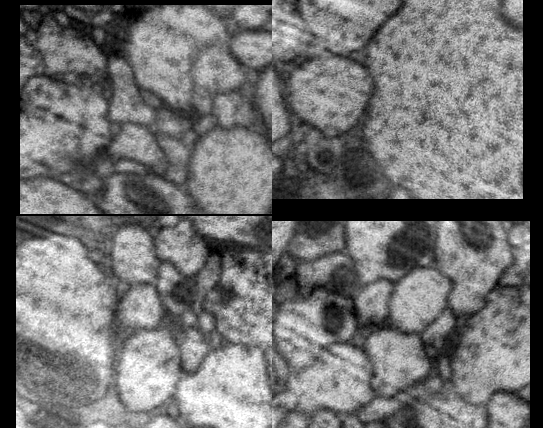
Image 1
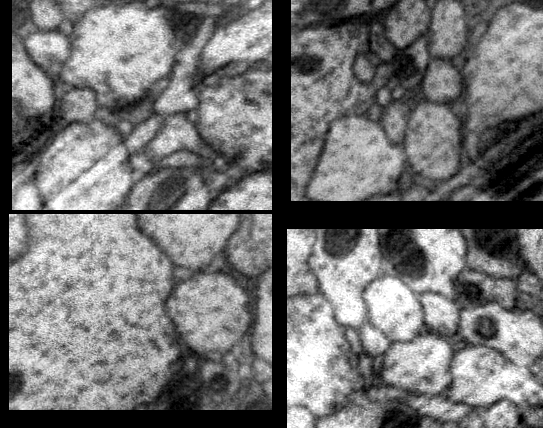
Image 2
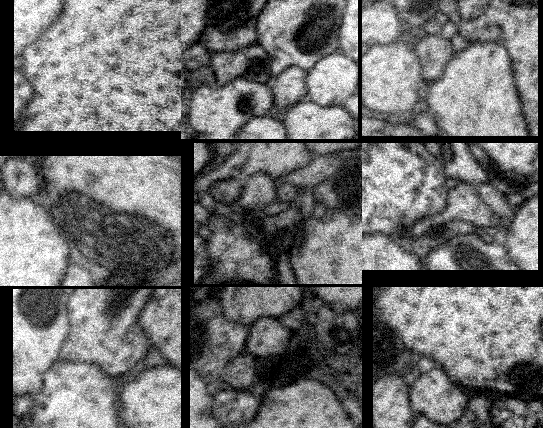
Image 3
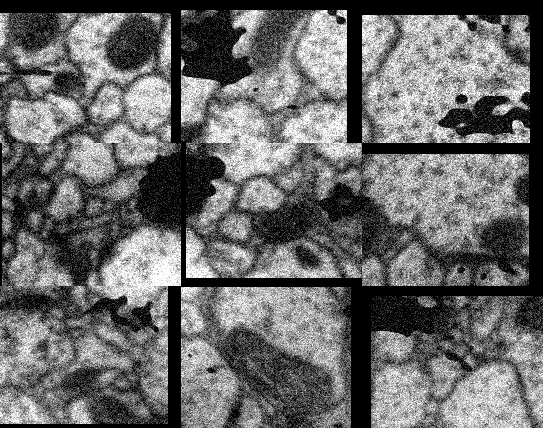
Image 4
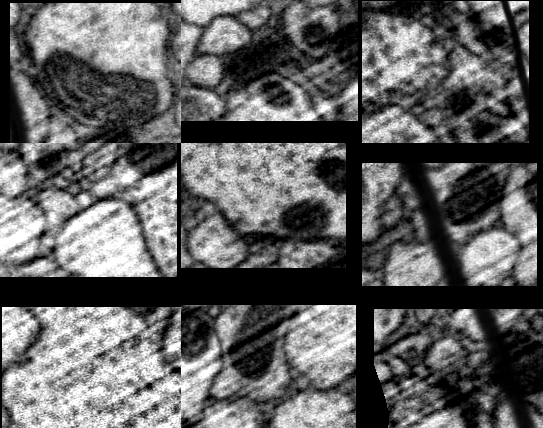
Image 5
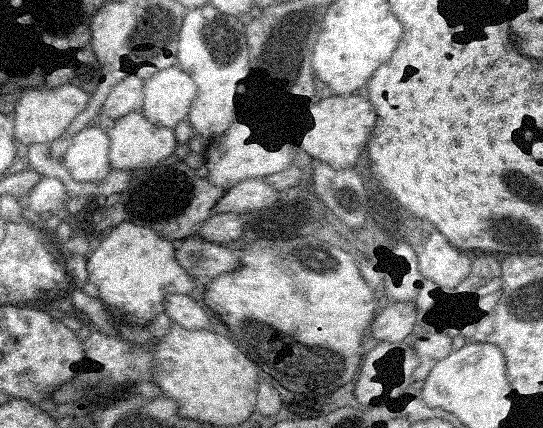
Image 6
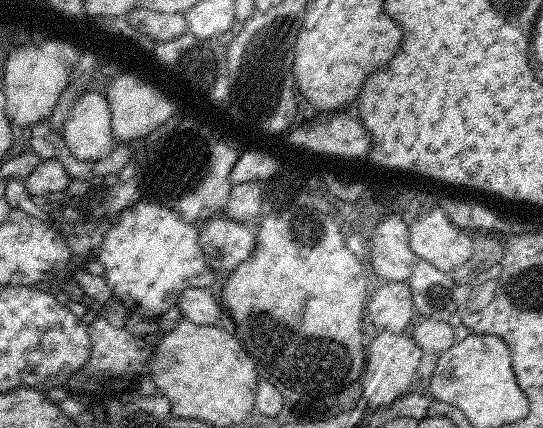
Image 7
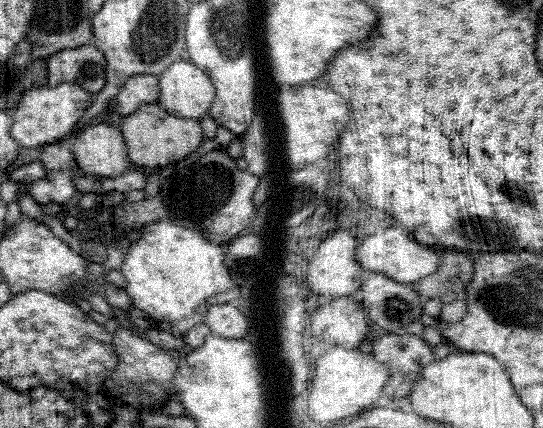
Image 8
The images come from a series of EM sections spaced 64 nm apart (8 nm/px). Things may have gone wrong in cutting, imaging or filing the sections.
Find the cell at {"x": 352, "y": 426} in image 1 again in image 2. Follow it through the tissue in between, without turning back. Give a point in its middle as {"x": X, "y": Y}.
{"x": 473, "y": 420}

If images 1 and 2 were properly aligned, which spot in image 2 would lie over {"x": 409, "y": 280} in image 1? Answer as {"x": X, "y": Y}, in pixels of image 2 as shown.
{"x": 403, "y": 289}

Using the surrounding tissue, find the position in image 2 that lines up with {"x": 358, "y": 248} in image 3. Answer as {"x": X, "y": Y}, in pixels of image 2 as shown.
{"x": 109, "y": 35}

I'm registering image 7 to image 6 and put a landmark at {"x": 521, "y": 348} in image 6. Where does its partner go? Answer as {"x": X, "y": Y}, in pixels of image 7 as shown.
{"x": 525, "y": 338}

